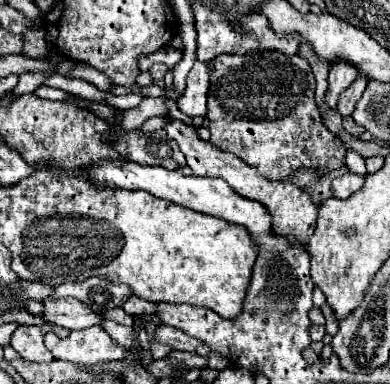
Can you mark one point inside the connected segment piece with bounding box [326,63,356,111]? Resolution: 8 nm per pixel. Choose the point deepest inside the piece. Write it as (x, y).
(341, 77)

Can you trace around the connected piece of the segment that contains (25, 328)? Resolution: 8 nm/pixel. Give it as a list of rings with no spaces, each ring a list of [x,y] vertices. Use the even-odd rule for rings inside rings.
[[[20,325],[14,333],[12,333],[12,347],[14,351],[24,359],[24,361],[32,361],[32,363],[50,363],[54,361],[52,353],[44,347],[44,335],[52,331],[58,337],[68,335],[70,331],[60,327],[60,325]]]

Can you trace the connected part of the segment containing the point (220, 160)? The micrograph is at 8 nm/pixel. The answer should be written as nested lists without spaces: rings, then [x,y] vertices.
[[[170,119],[164,127],[166,135],[170,139],[174,139],[182,153],[188,159],[188,167],[194,171],[194,175],[206,175],[206,177],[222,177],[238,195],[254,199],[264,203],[274,217],[274,227],[276,231],[280,231],[282,235],[288,235],[296,241],[300,241],[300,245],[306,245],[304,239],[308,239],[308,235],[312,235],[314,231],[314,221],[316,221],[316,205],[310,201],[306,191],[300,191],[300,187],[292,187],[290,183],[280,183],[280,181],[268,181],[264,179],[256,169],[248,167],[242,159],[238,159],[234,153],[222,151],[216,145],[212,145],[210,141],[204,141],[198,137],[196,129],[186,125],[180,119]]]

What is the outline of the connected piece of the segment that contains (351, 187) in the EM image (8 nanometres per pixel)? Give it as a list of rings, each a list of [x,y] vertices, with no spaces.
[[[344,173],[344,175],[332,179],[332,195],[338,199],[348,199],[362,185],[364,185],[364,177],[354,175],[354,173]]]

